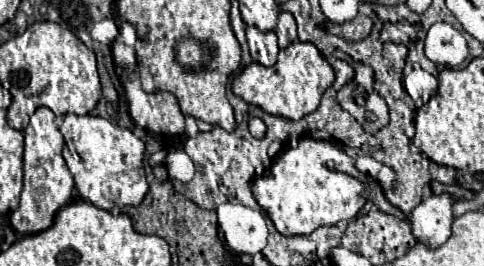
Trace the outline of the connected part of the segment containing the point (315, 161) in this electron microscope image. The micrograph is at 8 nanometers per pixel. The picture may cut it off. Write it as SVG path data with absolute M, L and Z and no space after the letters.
M302 139L296 149L290 149L286 153L282 153L274 161L274 165L262 177L258 177L254 181L252 195L254 195L256 201L260 197L258 205L272 219L278 233L282 233L282 235L310 235L318 227L336 225L338 221L354 219L366 203L366 197L364 197L366 185L368 185L368 177L362 175L354 167L354 159L346 151L336 149L326 141L304 141Z

